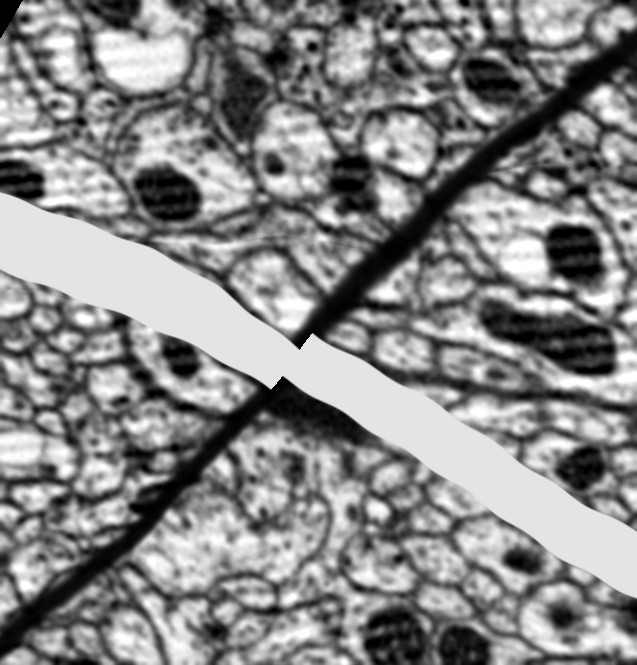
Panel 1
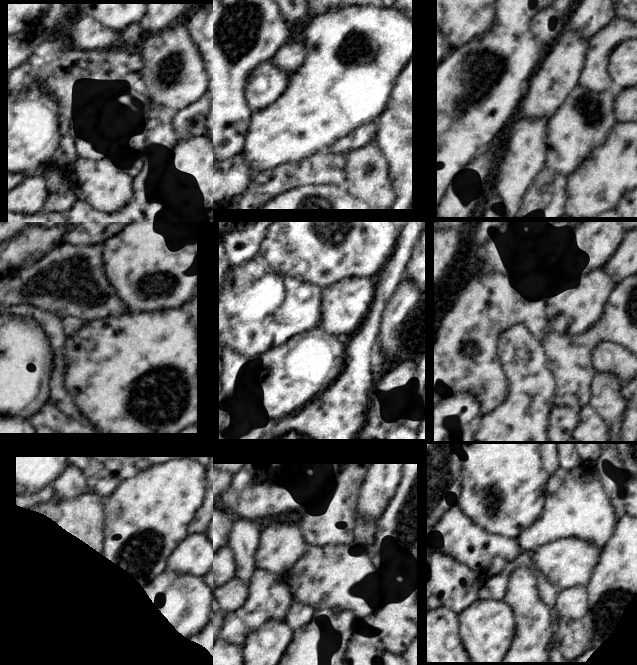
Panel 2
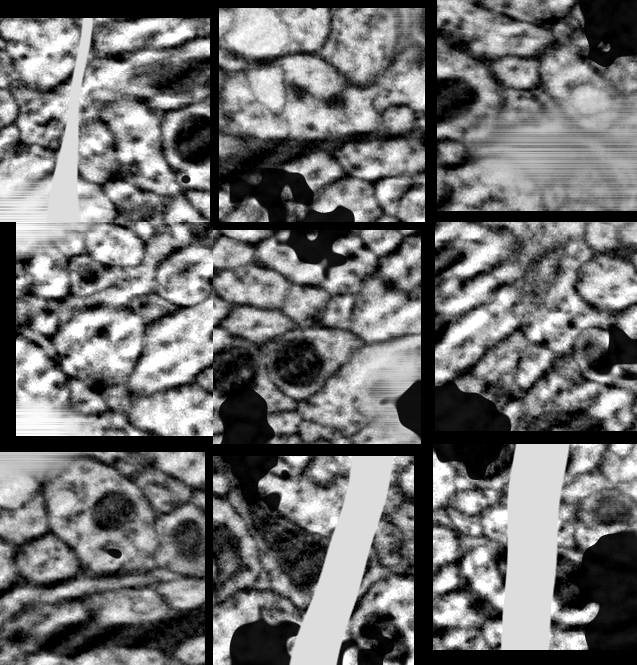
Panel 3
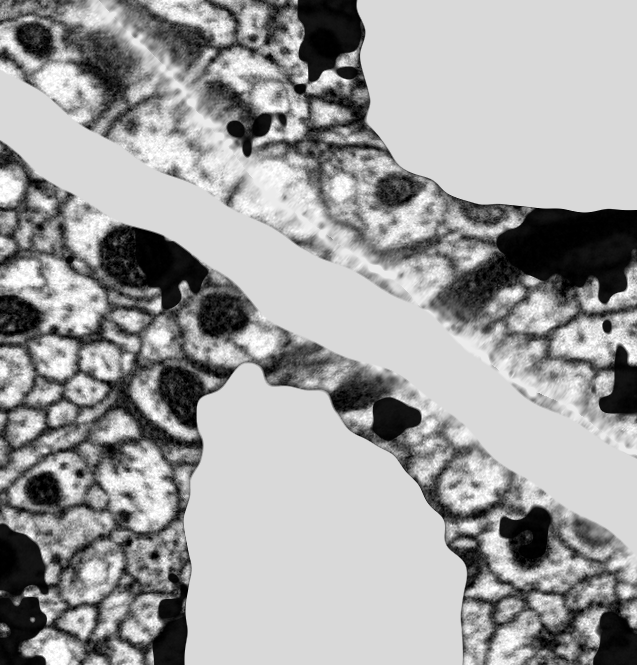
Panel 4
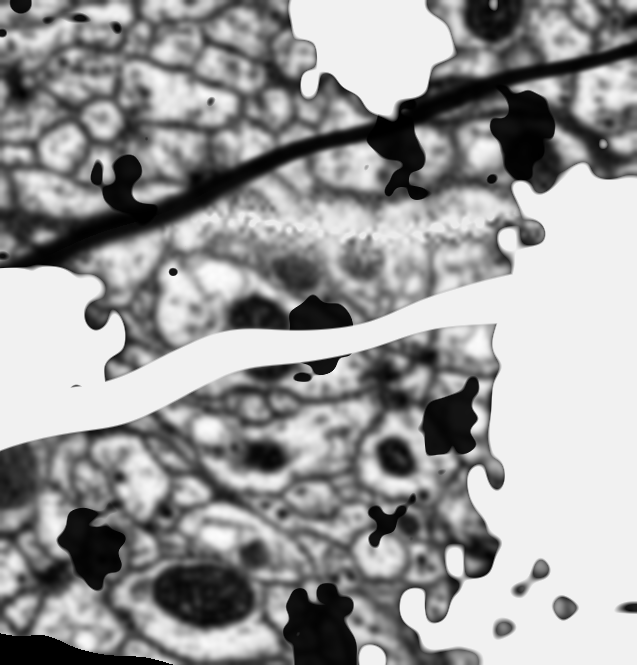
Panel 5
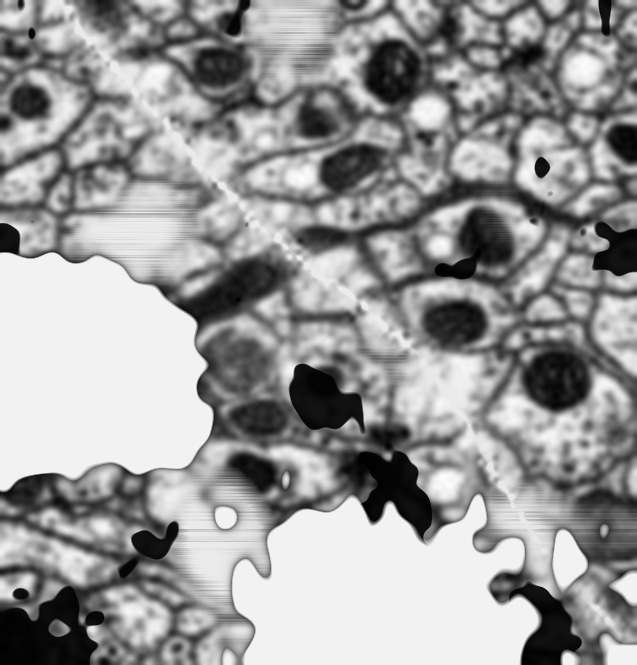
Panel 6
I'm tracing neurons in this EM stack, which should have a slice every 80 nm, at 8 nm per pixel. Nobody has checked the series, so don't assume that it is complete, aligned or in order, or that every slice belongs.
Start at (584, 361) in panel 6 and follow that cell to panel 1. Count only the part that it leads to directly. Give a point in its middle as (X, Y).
(181, 172)

